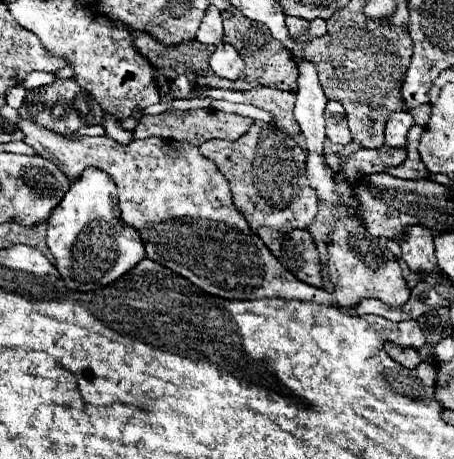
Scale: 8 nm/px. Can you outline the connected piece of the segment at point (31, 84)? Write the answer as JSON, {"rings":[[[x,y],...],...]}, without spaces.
{"rings":[[[36,71],[36,73],[30,73],[26,79],[24,79],[24,87],[26,89],[34,89],[34,87],[42,87],[42,85],[50,85],[52,81],[56,81],[54,73],[42,73],[42,71]]]}

